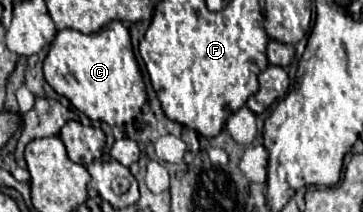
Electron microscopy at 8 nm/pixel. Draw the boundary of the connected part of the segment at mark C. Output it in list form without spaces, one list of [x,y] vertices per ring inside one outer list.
[[[110,21],[108,27],[90,35],[74,29],[58,31],[44,59],[44,77],[80,113],[94,121],[104,121],[110,127],[136,121],[146,103],[146,87],[132,51],[130,33],[120,21]]]

